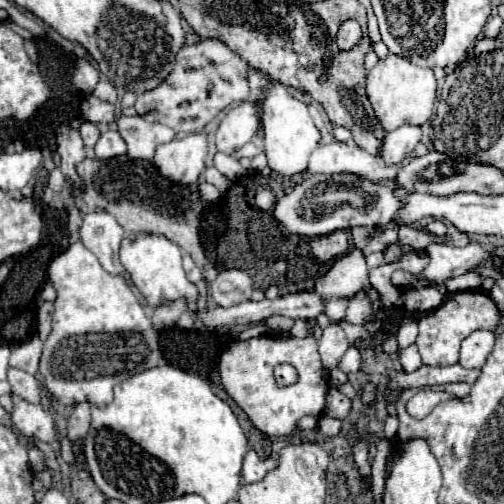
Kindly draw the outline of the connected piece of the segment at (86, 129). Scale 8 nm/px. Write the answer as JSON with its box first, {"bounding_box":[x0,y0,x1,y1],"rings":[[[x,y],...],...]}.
{"bounding_box":[80,122,100,148],"rings":[[[84,122],[84,124],[80,126],[80,134],[82,134],[84,146],[86,146],[86,148],[94,148],[96,142],[98,142],[98,138],[100,138],[100,128],[94,126],[94,124],[90,124],[90,122]]]}

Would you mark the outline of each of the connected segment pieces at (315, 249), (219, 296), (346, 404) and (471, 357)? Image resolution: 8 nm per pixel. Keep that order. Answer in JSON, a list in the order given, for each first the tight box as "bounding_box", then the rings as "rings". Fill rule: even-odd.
[{"bounding_box":[310,230,354,262],"rings":[[[346,230],[336,231],[337,238],[332,232],[332,234],[316,236],[316,238],[310,240],[310,252],[320,262],[332,262],[332,260],[336,260],[354,247],[350,234]]]},{"bounding_box":[210,270,252,308],"rings":[[[222,270],[218,278],[210,284],[210,296],[222,308],[230,308],[250,300],[250,294],[252,278],[244,270]]]},{"bounding_box":[324,388,350,420],"rings":[[[328,388],[328,394],[326,394],[326,408],[324,408],[324,414],[330,416],[330,418],[338,418],[338,420],[344,420],[350,412],[350,400],[338,392],[338,388]]]},{"bounding_box":[460,330,494,368],"rings":[[[476,330],[470,334],[460,348],[460,366],[464,368],[482,368],[490,350],[494,346],[494,332]]]}]

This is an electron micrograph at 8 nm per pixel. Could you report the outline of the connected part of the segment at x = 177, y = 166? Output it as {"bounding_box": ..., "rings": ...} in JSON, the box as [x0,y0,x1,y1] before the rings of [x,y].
{"bounding_box":[152,134,206,188],"rings":[[[190,134],[176,138],[174,142],[156,148],[152,164],[160,176],[172,184],[188,188],[198,182],[198,176],[206,164],[206,136]]]}

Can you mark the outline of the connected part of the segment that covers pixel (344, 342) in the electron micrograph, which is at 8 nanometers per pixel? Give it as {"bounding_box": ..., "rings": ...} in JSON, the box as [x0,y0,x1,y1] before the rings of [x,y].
{"bounding_box":[318,322,348,368],"rings":[[[330,322],[324,328],[324,334],[318,342],[318,350],[320,350],[322,364],[326,368],[336,368],[338,358],[342,358],[342,354],[348,350],[348,338],[338,322]]]}

